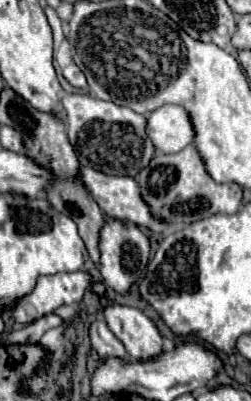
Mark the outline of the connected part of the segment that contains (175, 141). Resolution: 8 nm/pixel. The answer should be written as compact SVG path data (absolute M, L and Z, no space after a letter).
M163 105L149 113L145 131L159 153L179 153L195 137L187 111L179 105Z

